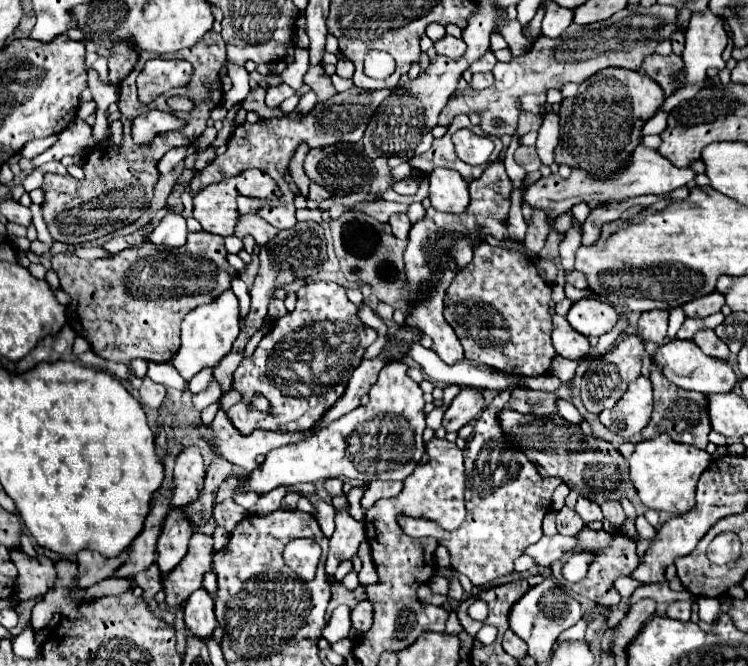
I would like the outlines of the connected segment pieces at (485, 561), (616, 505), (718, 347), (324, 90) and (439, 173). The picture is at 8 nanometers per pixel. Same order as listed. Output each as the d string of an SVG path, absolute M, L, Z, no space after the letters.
M502 390L500 394L496 394L492 404L486 406L482 416L478 418L474 426L474 434L466 440L466 450L464 450L464 466L468 474L468 490L464 490L466 520L454 532L447 532L443 529L440 532L438 528L434 528L432 536L424 536L433 537L440 545L446 546L450 552L450 566L456 572L468 576L474 586L486 586L494 578L510 574L514 568L514 560L522 556L530 544L542 538L542 518L552 506L552 492L556 490L558 484L562 484L560 478L542 478L536 466L524 456L524 452L500 440L505 433L500 427L498 414L500 410L506 408L508 400L510 400L510 390Z
M609 500L604 502L601 506L601 510L604 518L606 518L611 524L613 524L619 531L622 522L626 519L625 512L619 501Z
M698 330L694 342L696 342L696 344L702 348L702 352L708 354L708 356L724 358L724 360L728 360L728 356L730 356L728 346L714 334L714 330Z
M310 66L308 72L304 74L304 84L308 84L322 102L336 94L336 90L334 90L330 78L324 74L322 66Z
M436 168L430 176L430 202L432 208L438 212L460 214L466 210L470 196L468 196L468 182L454 170Z

